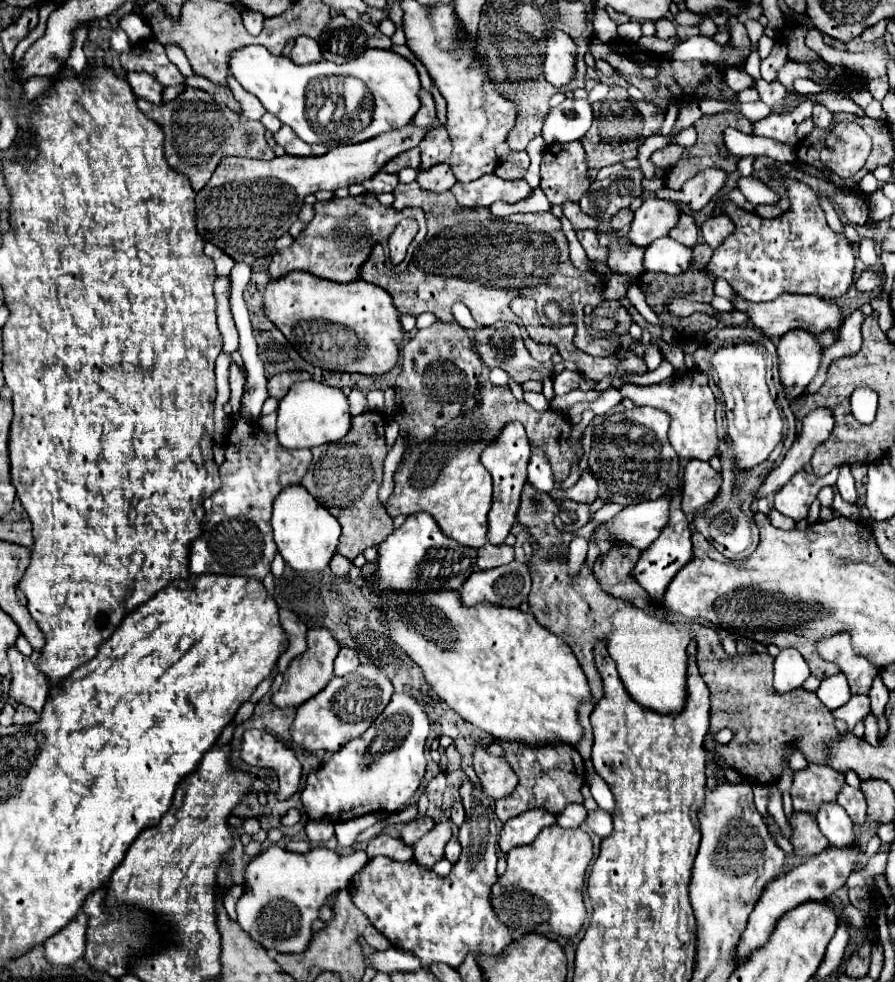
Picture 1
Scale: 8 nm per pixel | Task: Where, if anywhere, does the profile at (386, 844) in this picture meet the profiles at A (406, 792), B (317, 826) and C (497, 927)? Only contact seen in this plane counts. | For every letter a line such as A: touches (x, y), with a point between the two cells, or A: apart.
A: apart
B: apart
C: touches (391, 858)

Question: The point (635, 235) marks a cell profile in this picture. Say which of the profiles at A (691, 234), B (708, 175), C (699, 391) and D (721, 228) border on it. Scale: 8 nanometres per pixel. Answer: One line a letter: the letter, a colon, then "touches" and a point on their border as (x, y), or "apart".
A: touches (675, 225)
B: touches (664, 199)
C: apart
D: apart

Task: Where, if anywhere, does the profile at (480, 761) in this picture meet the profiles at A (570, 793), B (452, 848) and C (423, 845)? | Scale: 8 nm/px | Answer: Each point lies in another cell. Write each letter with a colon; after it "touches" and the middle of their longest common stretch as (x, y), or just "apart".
A: touches (515, 774)
B: apart
C: apart

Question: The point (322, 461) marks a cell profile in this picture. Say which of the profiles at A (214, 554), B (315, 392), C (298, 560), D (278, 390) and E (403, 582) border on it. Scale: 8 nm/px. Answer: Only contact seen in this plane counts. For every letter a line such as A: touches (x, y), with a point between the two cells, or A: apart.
A: touches (308, 466)
B: touches (324, 444)
C: touches (327, 510)
D: apart
E: touches (387, 537)

